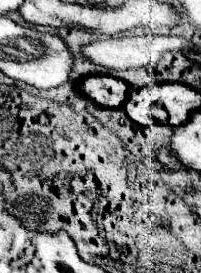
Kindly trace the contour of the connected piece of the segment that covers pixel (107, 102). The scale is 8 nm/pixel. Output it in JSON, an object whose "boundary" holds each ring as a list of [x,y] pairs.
{"boundary":[[[89,75],[79,81],[77,91],[83,93],[93,103],[97,103],[99,107],[117,109],[127,99],[129,85],[109,75]]]}

